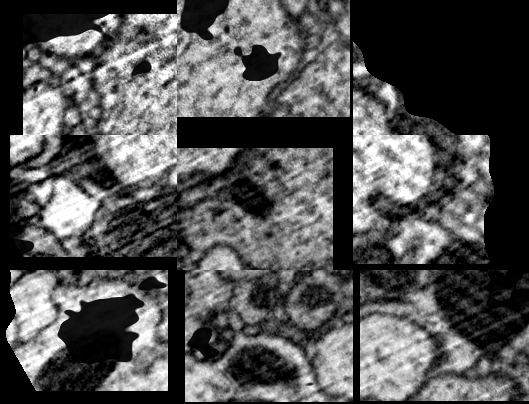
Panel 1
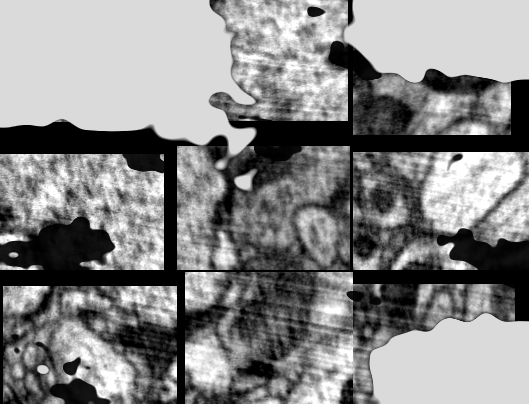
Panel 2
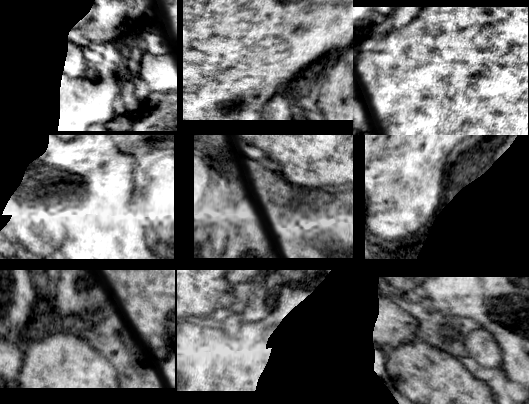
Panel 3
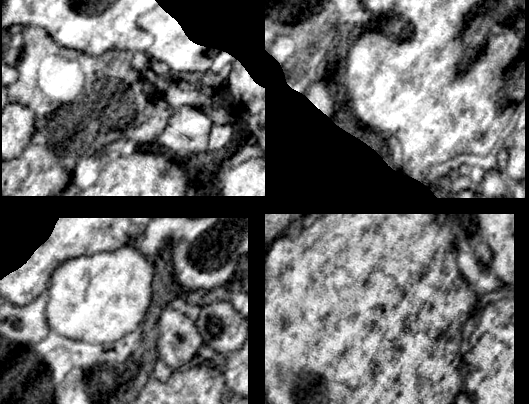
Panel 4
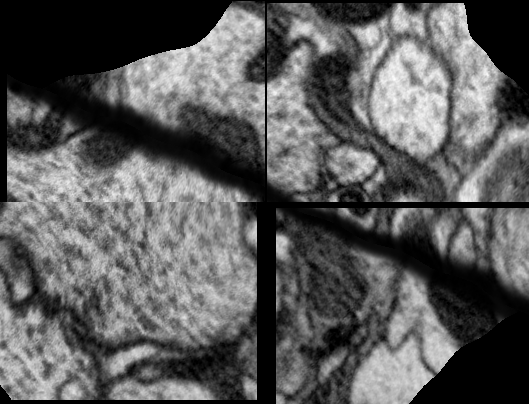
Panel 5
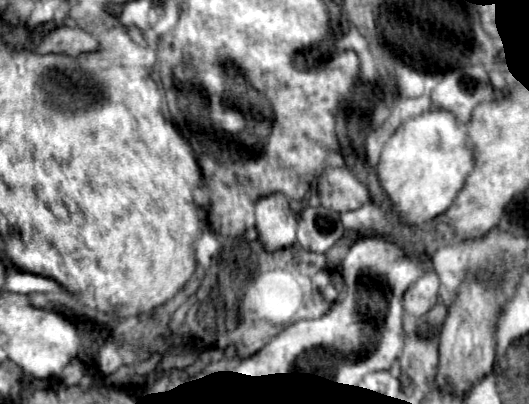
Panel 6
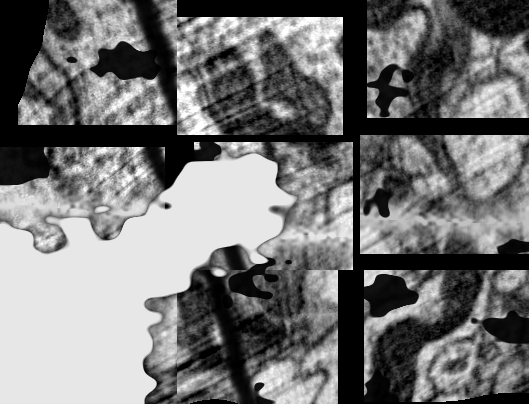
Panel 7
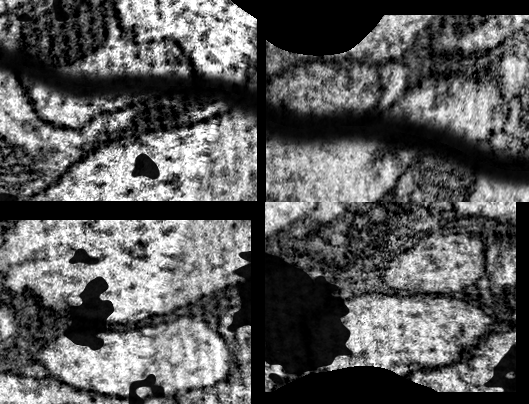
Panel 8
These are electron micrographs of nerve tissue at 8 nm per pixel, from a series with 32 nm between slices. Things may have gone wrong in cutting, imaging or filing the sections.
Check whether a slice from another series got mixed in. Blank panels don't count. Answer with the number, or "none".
8

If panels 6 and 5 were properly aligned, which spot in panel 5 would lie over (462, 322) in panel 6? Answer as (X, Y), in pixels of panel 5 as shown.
(509, 261)

